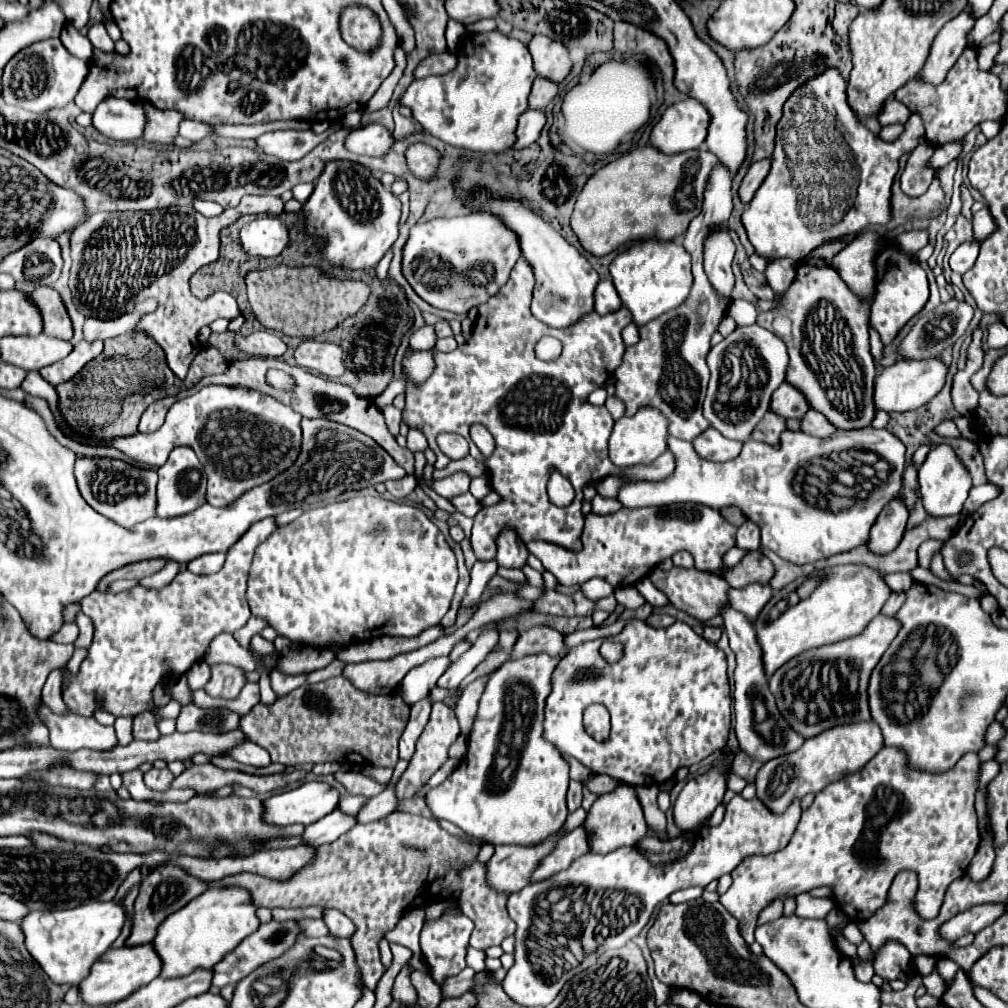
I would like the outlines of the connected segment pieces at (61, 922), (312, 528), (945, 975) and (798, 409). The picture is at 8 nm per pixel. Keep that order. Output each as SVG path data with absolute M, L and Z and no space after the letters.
M92 901L64 911L30 911L20 921L22 933L26 937L26 949L44 969L44 973L58 985L78 985L78 981L88 975L90 965L116 941L122 925L124 911L116 901Z
M364 495L364 497L354 497L354 499L330 503L330 505L326 505L326 507L308 509L302 517L298 517L298 519L292 521L290 525L284 525L282 529L274 531L274 533L256 549L256 555L254 555L254 561L252 561L252 569L250 569L250 577L248 577L246 599L248 599L248 605L250 605L252 615L264 617L264 619L278 631L278 635L290 637L292 641L296 641L296 643L300 643L300 645L308 645L308 647L332 647L332 645L346 647L346 645L370 641L370 639L382 637L382 635L414 637L414 635L418 635L422 629L440 623L442 617L446 615L446 611L450 609L456 583L458 583L456 555L454 555L454 551L450 549L450 545L446 543L442 531L424 515L422 509L418 509L416 505L408 505L408 503L388 501L388 499L384 499L384 497Z
M938 959L938 965L936 965L936 971L938 971L938 975L946 981L946 983L950 983L950 981L954 981L954 973L958 973L958 965L954 965L954 961L952 959Z
M786 381L772 393L770 411L778 413L784 419L802 419L808 409L810 405L806 405L804 395Z

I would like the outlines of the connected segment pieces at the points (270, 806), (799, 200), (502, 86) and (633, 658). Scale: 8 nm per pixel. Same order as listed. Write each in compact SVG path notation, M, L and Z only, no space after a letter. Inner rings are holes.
M312 781L300 785L298 789L268 797L264 801L262 821L276 827L288 827L296 823L306 827L334 811L336 805L338 791L326 783Z
M826 67L802 87L794 89L782 107L782 119L776 129L776 147L772 153L770 173L756 191L748 209L742 213L742 223L756 253L762 257L778 259L788 257L794 261L804 259L810 251L832 237L858 235L868 225L886 225L892 219L892 183L898 171L898 159L914 151L924 139L924 123L914 113L906 123L906 131L892 143L876 137L850 109L846 101L846 79L838 69Z
M498 29L486 33L486 41L478 45L478 35L468 35L468 41L462 41L458 47L458 65L452 73L426 77L424 81L414 81L406 93L402 95L400 103L412 109L412 117L434 137L450 143L454 147L464 147L470 151L482 153L500 153L510 149L514 143L514 129L520 113L528 109L528 95L536 71L532 69L532 57L528 49L518 41L512 39Z
M628 619L626 627L618 635L610 637L610 641L624 645L624 657L610 665L598 653L604 641L606 639L580 643L558 663L552 677L552 693L546 699L546 741L554 743L562 753L576 757L594 773L606 773L630 785L662 785L670 781L680 767L690 767L726 745L730 733L732 697L726 677L726 657L716 645L694 633L684 621L676 621L668 629L654 629L644 621ZM664 699L668 699L668 711L656 711L656 705ZM594 703L600 703L610 711L612 731L608 743L596 743L582 727L582 713Z

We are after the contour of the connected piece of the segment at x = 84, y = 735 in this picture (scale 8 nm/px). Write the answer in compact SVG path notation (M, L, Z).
M42 705L40 715L50 729L50 743L56 749L74 751L86 747L106 751L118 745L114 727L104 727L96 719L86 719L72 711L68 715L56 715L46 705Z

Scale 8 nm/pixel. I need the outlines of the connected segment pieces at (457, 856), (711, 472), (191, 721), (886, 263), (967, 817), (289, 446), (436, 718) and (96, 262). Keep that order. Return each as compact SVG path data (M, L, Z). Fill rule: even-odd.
M392 811L378 821L354 825L354 829L334 843L320 845L318 857L314 857L302 873L294 873L290 881L270 881L268 877L258 877L258 873L238 873L238 877L210 881L208 887L242 887L252 895L256 907L318 905L340 909L356 925L350 943L364 983L374 991L378 979L386 971L380 963L378 945L384 935L396 927L400 917L414 907L428 907L442 899L458 901L462 913L476 925L470 945L482 951L500 945L502 939L514 933L516 923L506 911L510 893L496 893L496 889L488 885L486 863L478 861L478 853L480 845L448 833L434 819Z
M874 427L838 431L826 439L816 439L802 431L784 431L780 435L778 445L766 445L750 439L746 441L746 447L742 449L740 457L726 463L712 463L704 457L698 457L698 453L694 453L694 445L678 437L668 437L668 447L676 455L676 471L658 483L630 483L622 487L618 493L618 501L624 507L702 503L712 509L724 509L734 505L760 527L762 547L772 549L782 559L798 565L814 563L818 559L826 559L830 555L844 553L858 545L864 545L868 539L868 531L878 519L880 511L890 501L900 497L902 473L906 463L904 443L888 429ZM852 447L874 451L878 453L878 457L884 457L892 467L892 473L888 475L886 483L876 487L866 501L858 501L852 505L852 509L833 513L828 509L808 505L800 495L794 493L792 481L800 467L808 465L816 457L828 457L830 453L840 453L842 449Z
M198 705L182 707L176 719L176 731L204 731L204 733L228 733L240 727L240 713L226 709L202 709Z
M890 243L884 251L878 253L876 257L876 297L872 303L872 315L870 315L870 327L874 327L880 333L880 339L884 345L890 345L898 331L916 315L922 311L930 297L928 289L928 279L926 271L918 265L914 257L904 255L902 251L896 249L896 245Z
M882 747L882 753L874 755L870 765L858 769L858 773L850 773L834 783L828 785L828 789L822 789L822 793L816 795L814 803L802 811L802 817L800 817L800 823L790 839L790 843L780 849L778 853L770 853L770 855L758 855L758 857L746 857L746 861L742 861L742 865L738 865L738 869L734 869L732 875L732 885L730 889L720 897L720 903L728 909L728 913L732 917L736 917L740 921L740 933L742 937L746 939L748 945L754 943L754 929L756 929L756 921L758 921L758 913L774 899L774 897L784 897L784 895L800 895L800 893L806 893L814 887L830 887L832 893L836 895L836 905L850 917L850 921L858 923L858 921L864 921L868 919L878 907L884 905L886 901L886 893L888 893L888 887L890 887L890 881L900 873L900 871L914 871L918 875L918 895L916 895L916 911L922 915L922 919L934 919L940 911L940 905L942 905L942 899L944 899L944 893L948 889L948 885L960 877L970 859L974 857L976 853L976 847L980 843L980 833L978 833L978 817L976 817L976 809L974 809L974 797L976 797L976 791L978 791L978 769L980 769L980 759L978 759L978 753L966 753L954 769L950 769L948 773L940 773L940 775L932 775L932 773L922 773L922 771L912 771L906 767L906 755L900 751L900 749L894 749L894 747Z
M208 385L176 401L166 415L166 423L158 431L114 439L110 445L150 469L164 465L174 447L192 447L208 477L206 501L214 507L224 507L242 493L278 477L278 473L294 465L298 449L302 447L300 421L300 413L264 393L242 387Z
M438 701L432 705L432 713L430 713L430 721L426 723L418 743L416 743L416 751L404 771L404 775L400 777L400 781L396 783L396 797L402 801L402 799L412 799L418 795L418 791L422 789L422 785L428 783L428 779L436 773L436 769L448 759L448 747L456 741L456 737L460 735L460 727L458 727L458 719L454 715L454 711Z
M246 195L246 197L240 201L238 207L234 207L234 209L226 209L220 217L212 217L212 219L200 215L194 207L168 207L168 209L154 209L154 211L96 213L96 215L92 215L84 225L76 227L76 229L72 231L72 235L70 235L70 257L72 257L72 267L70 267L70 281L68 281L68 285L70 285L70 291L72 291L72 301L74 301L74 305L78 307L78 311L80 311L84 317L102 317L102 319L106 319L106 317L122 317L122 313L130 313L130 309L134 309L134 305L136 305L136 301L138 301L140 295L152 295L152 297L158 297L158 309L156 309L154 313L146 313L146 317L142 317L142 321L138 321L138 329L134 329L134 331L138 331L138 333L144 331L156 345L160 345L160 347L164 349L164 353L166 353L168 367L174 371L176 377L184 379L186 373L188 373L188 369L190 369L192 359L194 359L196 353L198 353L198 331L200 331L204 325L208 325L208 323L210 323L210 325L208 325L210 331L214 331L214 333L226 331L226 327L228 327L228 319L218 319L218 317L238 317L238 315L241 314L236 299L224 291L215 292L214 295L210 295L210 297L206 297L206 299L198 299L198 297L194 297L194 295L190 293L190 287L188 287L188 279L190 279L190 275L192 275L196 269L200 269L202 265L212 263L212 261L218 259L218 245L220 245L218 233L220 233L220 229L228 227L230 223L234 223L238 217L244 217L244 215L274 215L274 217L276 217L276 215L282 213L282 207L284 207L284 203L282 203L280 197L270 197L270 195L262 195L262 197L260 197L260 195Z

